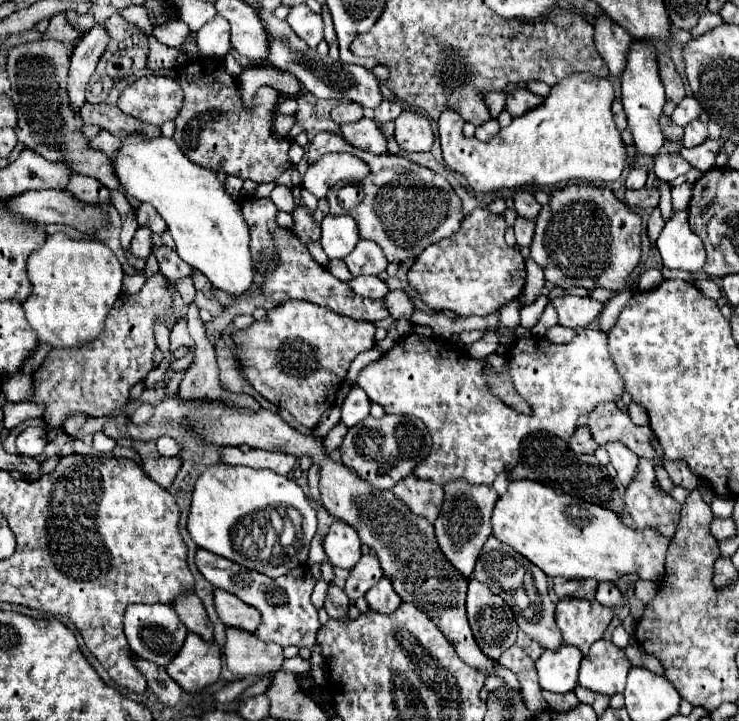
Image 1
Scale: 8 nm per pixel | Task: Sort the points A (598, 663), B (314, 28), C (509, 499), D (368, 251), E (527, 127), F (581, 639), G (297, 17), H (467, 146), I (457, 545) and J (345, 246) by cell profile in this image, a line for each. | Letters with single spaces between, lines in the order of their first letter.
A
B G
C
D
E H
F
I
J

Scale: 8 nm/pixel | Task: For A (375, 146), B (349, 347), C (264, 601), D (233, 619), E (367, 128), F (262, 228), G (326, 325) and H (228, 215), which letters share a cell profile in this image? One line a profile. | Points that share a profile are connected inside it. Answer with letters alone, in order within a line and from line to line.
A E
B G
C
D
F
H

